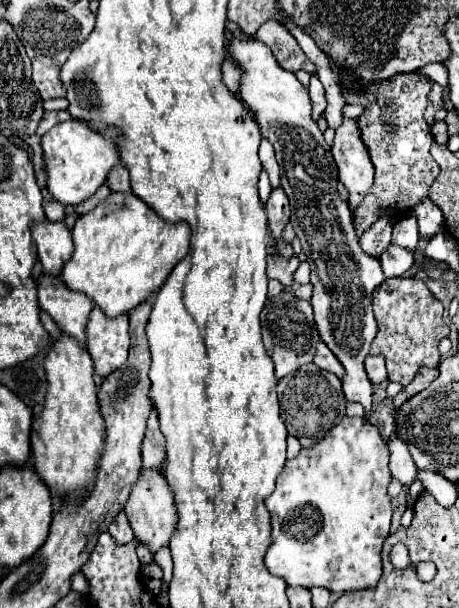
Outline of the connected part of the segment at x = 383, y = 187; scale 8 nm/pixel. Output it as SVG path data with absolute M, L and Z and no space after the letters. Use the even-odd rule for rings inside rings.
M417 71L397 73L391 79L377 81L367 87L343 87L345 101L363 107L363 113L357 119L357 127L371 163L375 165L375 183L353 215L353 225L359 239L383 215L395 219L405 217L417 203L427 197L431 183L439 175L439 165L429 153L435 139L431 133L431 125L425 121L431 87L433 81ZM387 109L391 109L391 117L383 117Z

